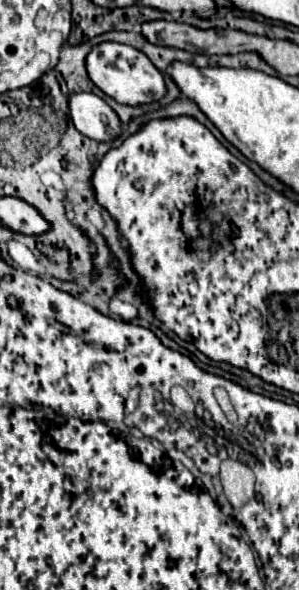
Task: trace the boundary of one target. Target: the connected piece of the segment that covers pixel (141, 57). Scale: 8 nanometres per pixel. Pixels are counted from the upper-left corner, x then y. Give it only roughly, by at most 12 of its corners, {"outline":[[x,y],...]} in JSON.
{"outline":[[105,41],[89,79],[123,105],[165,95],[163,75],[135,47]]}

